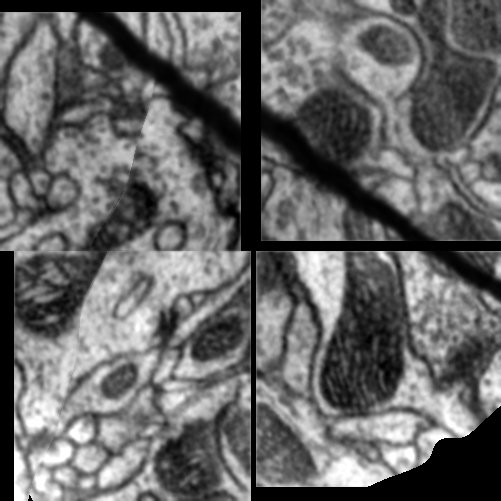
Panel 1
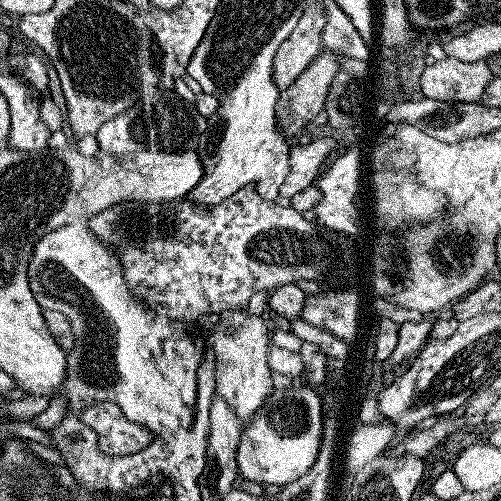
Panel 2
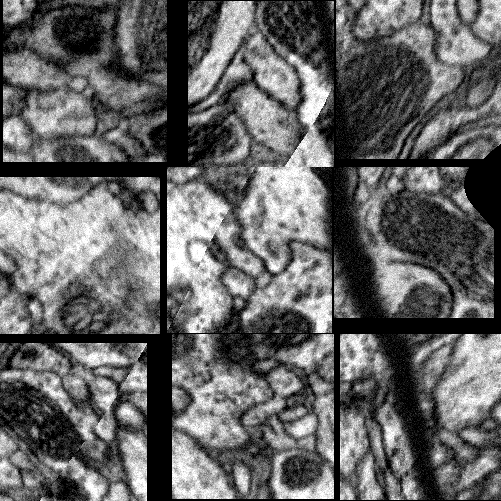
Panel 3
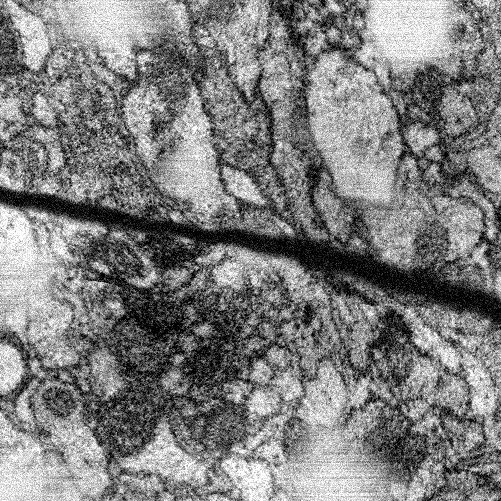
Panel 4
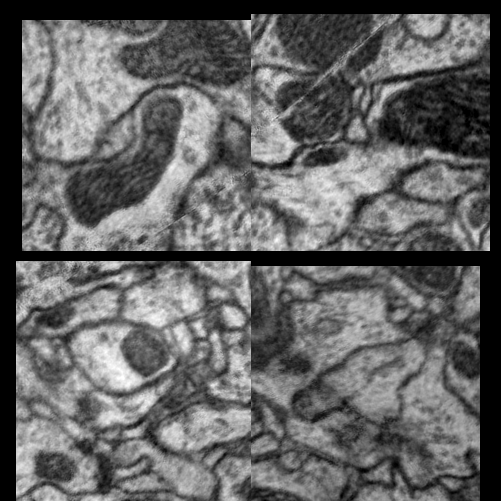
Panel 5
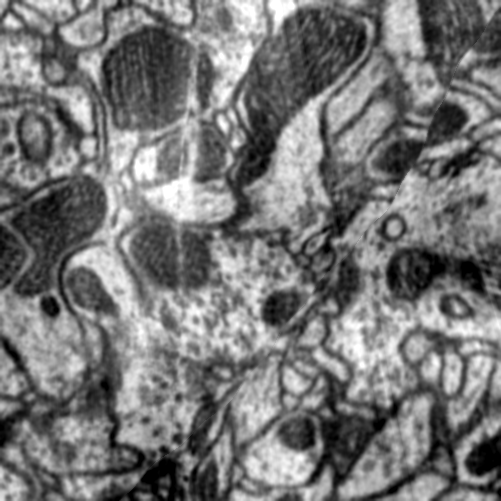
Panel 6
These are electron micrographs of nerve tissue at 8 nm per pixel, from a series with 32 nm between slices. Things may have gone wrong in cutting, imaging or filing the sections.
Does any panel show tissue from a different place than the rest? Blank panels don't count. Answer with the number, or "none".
4

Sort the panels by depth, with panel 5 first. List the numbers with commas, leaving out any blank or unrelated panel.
5, 2, 3, 6, 1

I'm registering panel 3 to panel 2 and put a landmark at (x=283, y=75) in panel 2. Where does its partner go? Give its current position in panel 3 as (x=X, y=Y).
(x=294, y=97)

